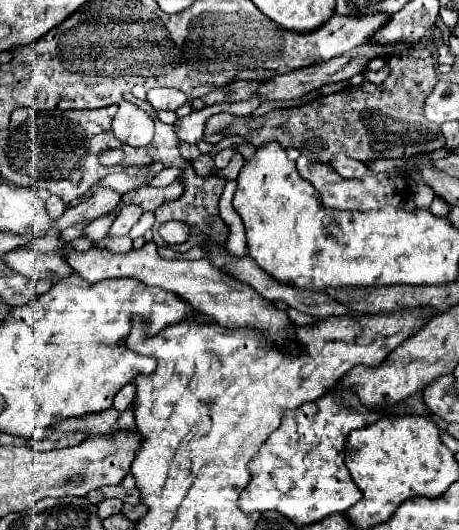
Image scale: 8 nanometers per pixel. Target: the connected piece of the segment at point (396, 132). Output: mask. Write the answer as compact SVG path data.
M421 46L421 48L409 48L405 52L399 52L399 54L391 56L389 68L391 68L391 74L381 84L363 82L359 86L349 86L337 94L319 96L313 102L307 102L307 104L301 104L295 108L273 110L261 118L247 118L247 116L241 118L241 116L233 116L233 114L215 114L207 120L204 136L214 133L215 130L223 130L225 134L241 134L257 148L261 148L267 142L277 140L283 148L293 146L303 156L307 156L309 160L319 160L325 164L329 164L337 154L345 154L345 156L361 160L361 162L371 162L377 158L409 158L409 156L415 156L415 154L421 154L427 150L441 148L443 142L439 146L433 144L433 142L443 138L439 132L439 126L431 124L423 116L423 100L433 92L433 88L437 84L435 62L433 62L431 50Z

